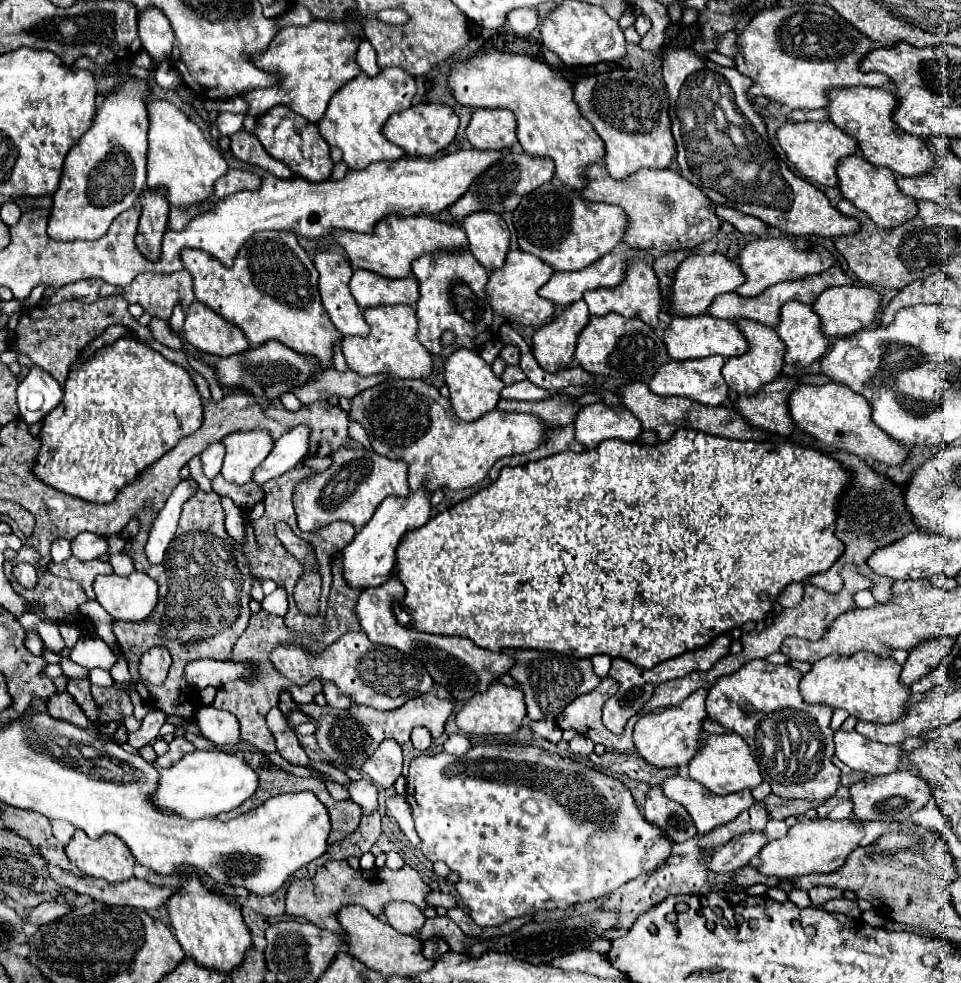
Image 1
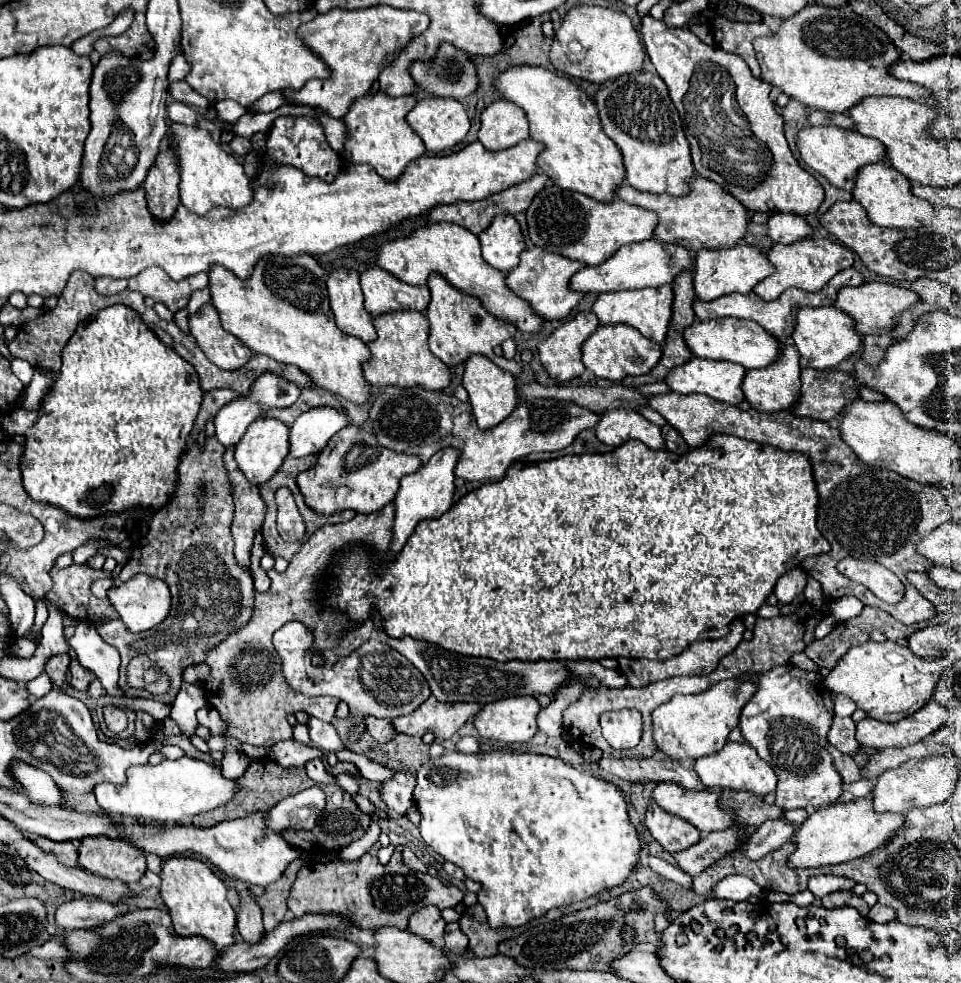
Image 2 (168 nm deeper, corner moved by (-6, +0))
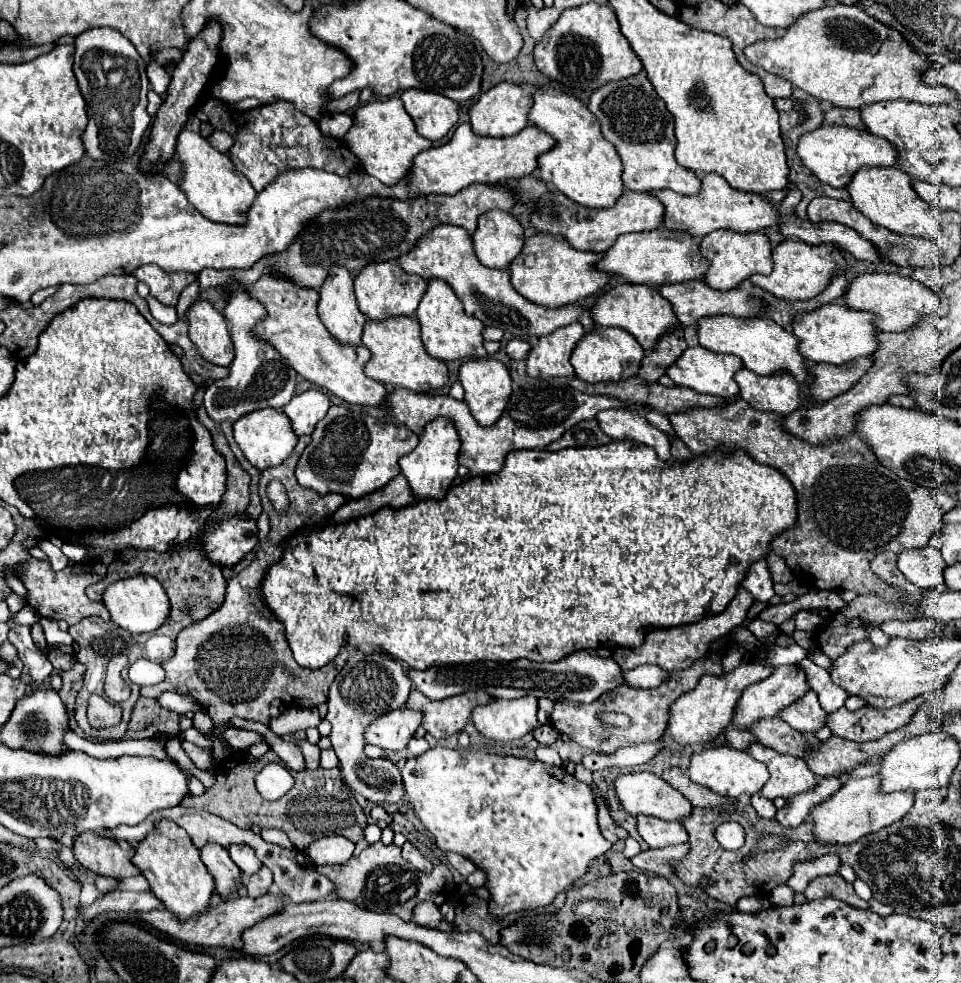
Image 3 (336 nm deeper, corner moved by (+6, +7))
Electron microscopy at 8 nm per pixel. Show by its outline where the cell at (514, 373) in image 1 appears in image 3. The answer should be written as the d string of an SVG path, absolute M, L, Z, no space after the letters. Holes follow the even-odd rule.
M429 280L427 292L423 294L419 308L417 308L417 320L421 324L421 340L425 344L425 350L443 362L449 360L465 360L465 358L485 358L487 350L483 348L483 324L481 320L467 316L463 310L463 304L451 290L451 286L443 280Z

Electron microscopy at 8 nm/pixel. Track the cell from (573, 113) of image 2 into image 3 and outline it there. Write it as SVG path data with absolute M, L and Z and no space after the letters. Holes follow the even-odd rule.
M537 88L533 96L535 104L529 112L529 122L557 140L553 150L539 156L541 180L553 184L559 192L585 208L599 210L613 206L625 190L621 180L623 166L613 144L603 138L599 120L581 100L559 92L557 88Z

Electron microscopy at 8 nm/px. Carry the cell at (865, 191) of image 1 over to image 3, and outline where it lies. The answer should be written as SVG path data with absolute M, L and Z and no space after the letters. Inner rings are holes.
M895 166L893 168L865 168L853 176L847 190L851 194L853 206L873 224L883 226L895 234L935 238L939 236L939 222L935 220L929 204L917 196L911 184L913 184L911 176L907 176L907 172L903 172L901 168L895 168Z

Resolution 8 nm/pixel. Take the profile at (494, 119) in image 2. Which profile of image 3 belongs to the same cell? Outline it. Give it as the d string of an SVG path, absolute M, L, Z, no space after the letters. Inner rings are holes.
M509 80L499 82L491 90L483 92L479 100L473 104L473 108L469 110L471 126L475 128L473 132L477 132L479 136L495 136L495 138L513 136L527 126L527 114L531 106L533 106L533 88L523 88Z

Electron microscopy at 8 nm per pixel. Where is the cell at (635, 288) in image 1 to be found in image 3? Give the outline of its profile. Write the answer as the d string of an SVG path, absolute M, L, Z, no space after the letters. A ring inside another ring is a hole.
M619 284L611 290L607 290L597 304L591 308L591 314L595 316L593 320L599 326L611 326L611 328L621 328L627 330L635 340L641 344L645 352L651 352L655 344L659 342L661 336L667 332L675 330L679 326L679 320L667 300L659 296L659 292L653 286L643 286L643 284Z

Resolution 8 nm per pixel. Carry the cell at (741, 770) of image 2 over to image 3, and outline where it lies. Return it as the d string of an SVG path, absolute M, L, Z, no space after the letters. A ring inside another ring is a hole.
M717 746L717 748L707 748L703 752L697 752L691 756L691 764L689 764L689 778L693 782L707 786L709 790L727 798L739 798L743 794L753 796L763 788L767 776L769 772L759 760L753 760L749 752L741 752L731 746Z

